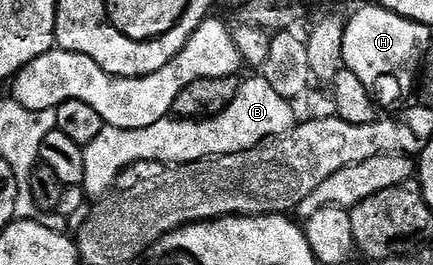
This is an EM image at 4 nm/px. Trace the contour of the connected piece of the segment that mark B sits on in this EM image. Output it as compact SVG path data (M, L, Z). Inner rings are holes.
M256 74L253 80L245 79L238 94L222 114L205 120L181 120L165 118L154 122L154 126L141 128L110 128L105 126L94 142L83 145L85 197L99 198L112 191L116 180L125 168L138 162L159 164L189 164L208 160L212 156L225 156L252 148L264 140L281 136L294 127L293 105L274 90L263 75Z

